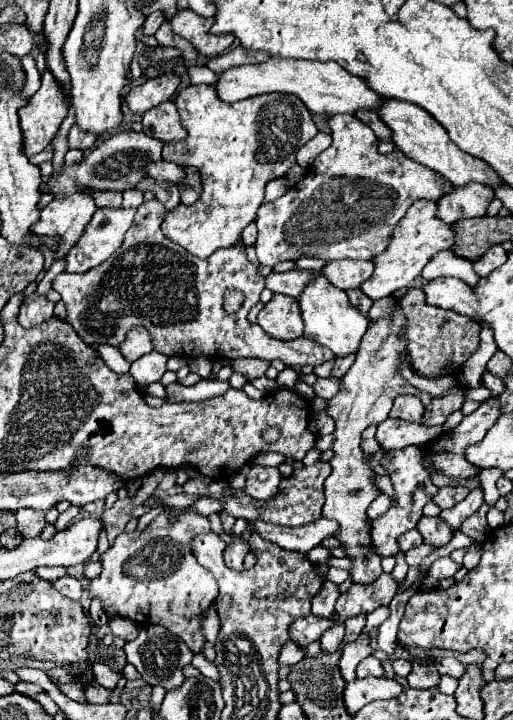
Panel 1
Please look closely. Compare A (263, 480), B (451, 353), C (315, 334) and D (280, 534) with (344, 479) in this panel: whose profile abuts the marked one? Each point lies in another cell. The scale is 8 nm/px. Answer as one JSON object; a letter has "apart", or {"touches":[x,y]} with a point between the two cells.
{"A":"apart","B":{"touches":[405,326]},"C":{"touches":[362,337]},"D":{"touches":[334,521]}}

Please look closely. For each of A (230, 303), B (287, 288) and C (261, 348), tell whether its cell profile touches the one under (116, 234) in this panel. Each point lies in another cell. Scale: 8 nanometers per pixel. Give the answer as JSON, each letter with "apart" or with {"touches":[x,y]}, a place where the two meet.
{"A":"apart","B":"apart","C":{"touches":[110,256]}}

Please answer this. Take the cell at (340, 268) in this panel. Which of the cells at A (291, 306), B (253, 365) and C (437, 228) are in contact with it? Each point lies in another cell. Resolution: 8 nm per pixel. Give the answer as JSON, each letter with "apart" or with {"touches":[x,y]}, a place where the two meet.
{"A":"apart","B":"apart","C":{"touches":[369,275]}}

